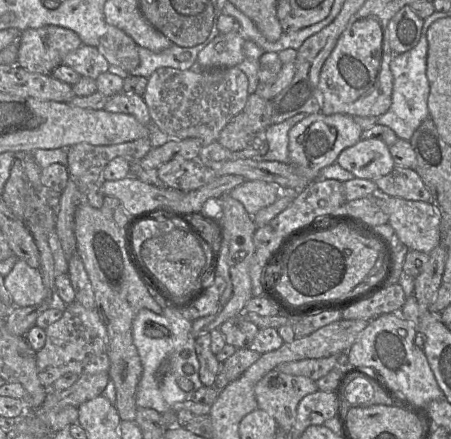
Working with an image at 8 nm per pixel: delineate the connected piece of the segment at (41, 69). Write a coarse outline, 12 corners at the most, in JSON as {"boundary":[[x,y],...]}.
{"boundary":[[29,28],[17,64],[51,74],[82,44],[68,28]]}

